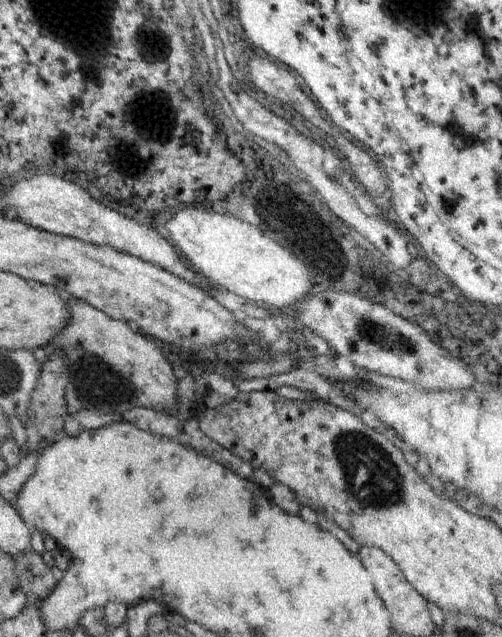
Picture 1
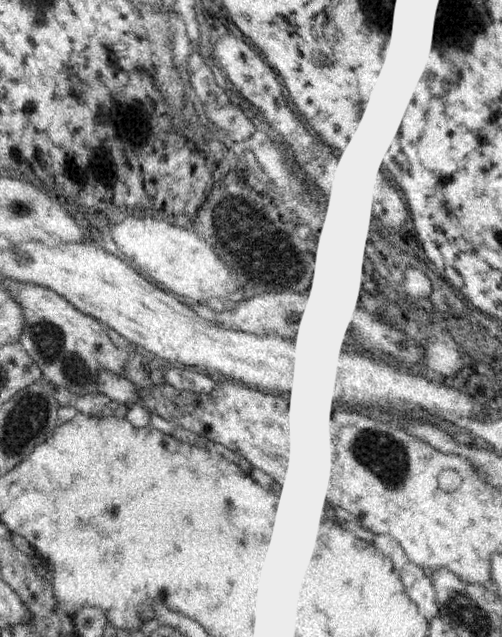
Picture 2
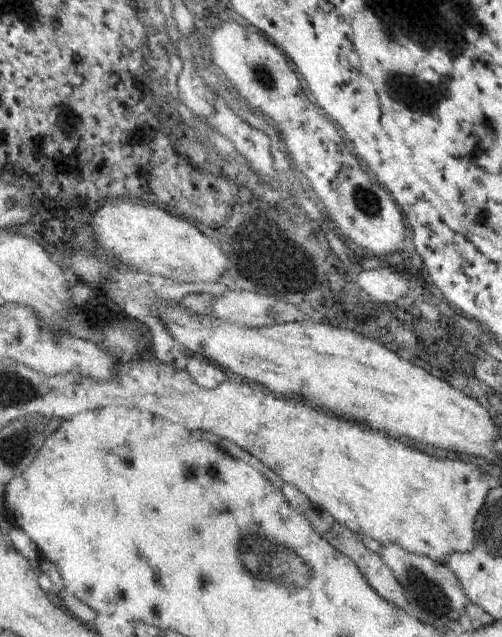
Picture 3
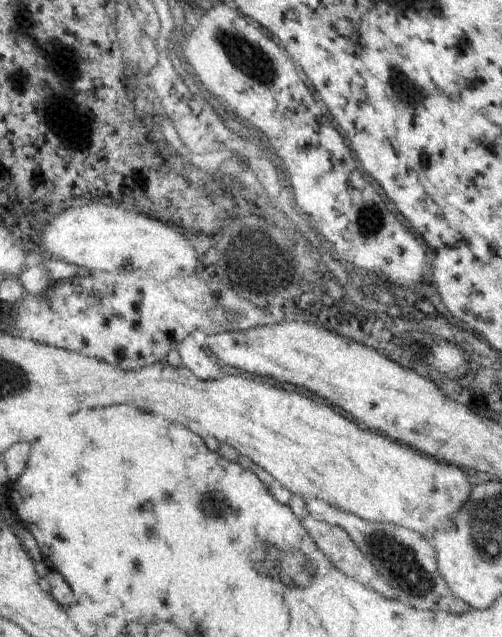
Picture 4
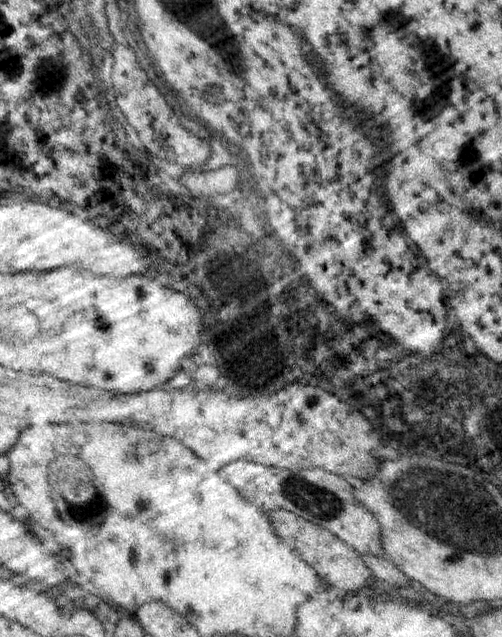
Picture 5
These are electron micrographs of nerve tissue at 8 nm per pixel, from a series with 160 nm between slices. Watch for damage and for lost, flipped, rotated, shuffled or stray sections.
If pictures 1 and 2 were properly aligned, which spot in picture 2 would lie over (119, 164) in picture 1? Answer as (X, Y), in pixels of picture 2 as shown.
(100, 166)

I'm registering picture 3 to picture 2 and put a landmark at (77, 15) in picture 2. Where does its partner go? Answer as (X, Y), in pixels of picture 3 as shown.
(104, 23)

